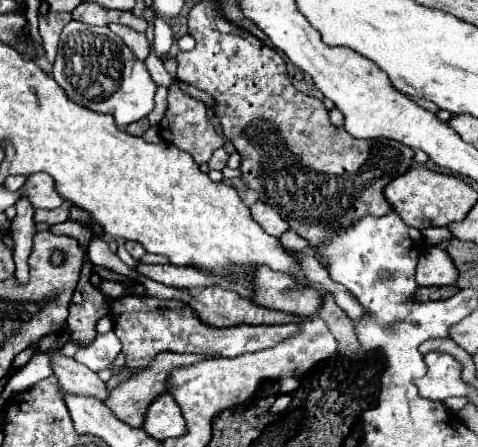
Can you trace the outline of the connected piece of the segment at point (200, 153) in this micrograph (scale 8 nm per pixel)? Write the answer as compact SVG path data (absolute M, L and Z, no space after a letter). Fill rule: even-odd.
M178 86L168 88L168 110L160 122L160 136L164 142L174 144L180 150L192 154L196 164L204 164L210 160L212 152L224 144L224 140L216 134L216 130L208 130L210 124L206 122L206 104L186 96Z

